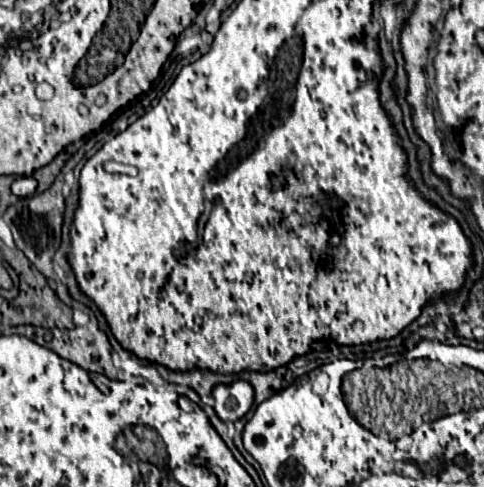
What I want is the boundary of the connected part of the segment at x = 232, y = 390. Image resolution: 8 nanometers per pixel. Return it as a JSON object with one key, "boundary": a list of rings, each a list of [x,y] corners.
{"boundary":[[[243,379],[233,381],[231,385],[215,385],[213,399],[213,409],[219,415],[219,419],[237,421],[253,405],[253,387]]]}

